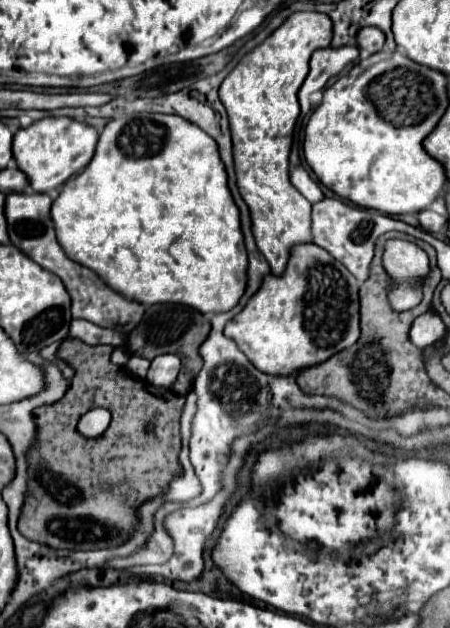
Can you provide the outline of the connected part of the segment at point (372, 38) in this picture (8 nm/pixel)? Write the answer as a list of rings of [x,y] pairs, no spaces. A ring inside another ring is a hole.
[[[362,28],[356,36],[356,46],[368,50],[370,54],[376,54],[384,46],[384,34],[378,28]]]

